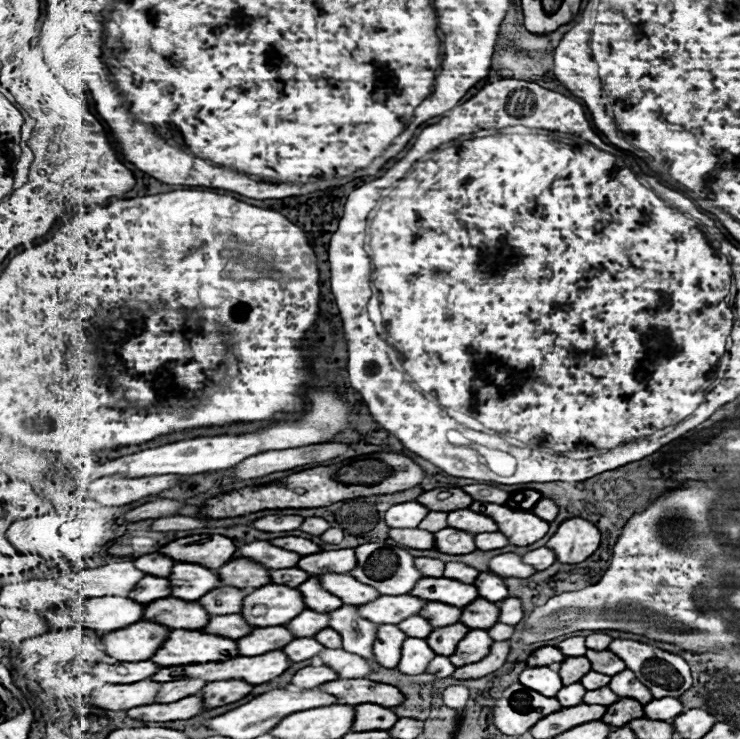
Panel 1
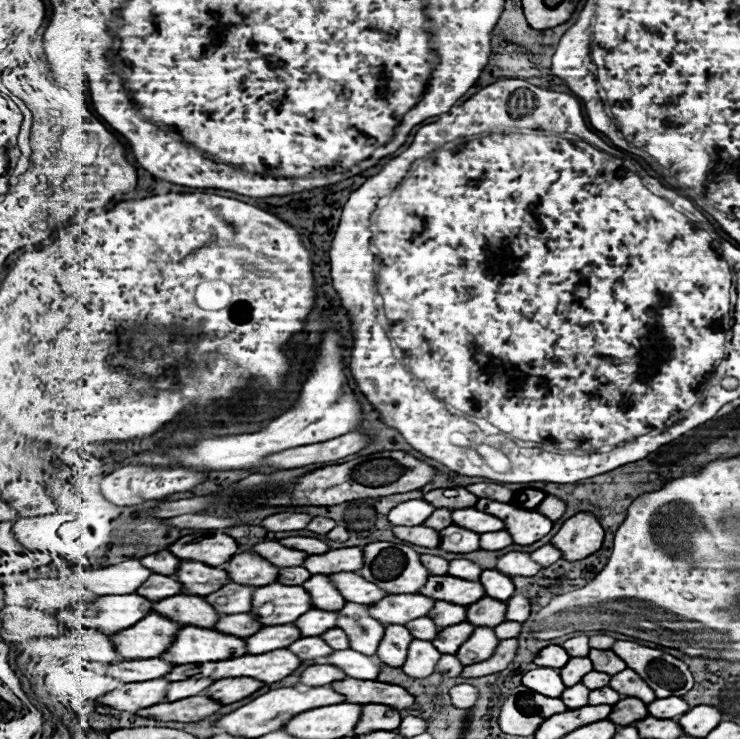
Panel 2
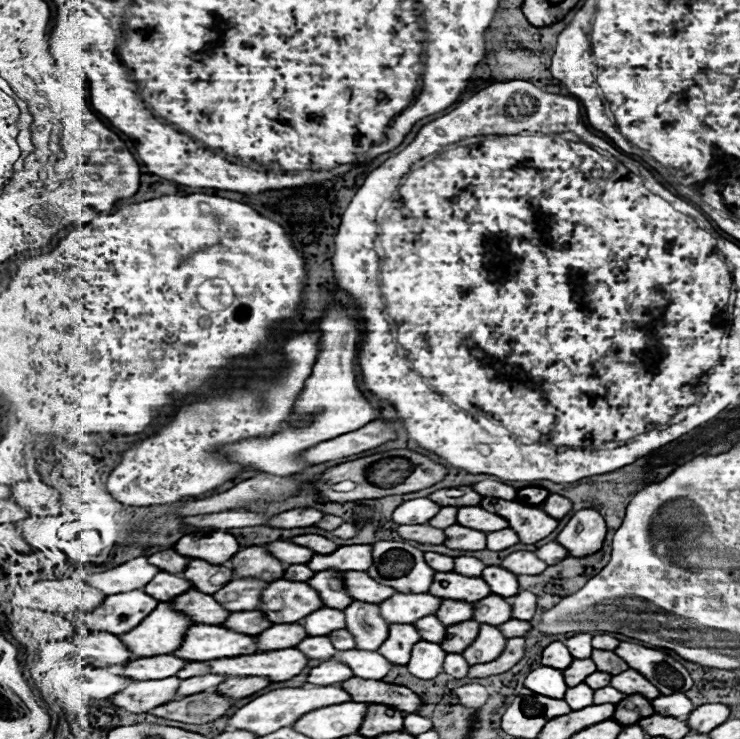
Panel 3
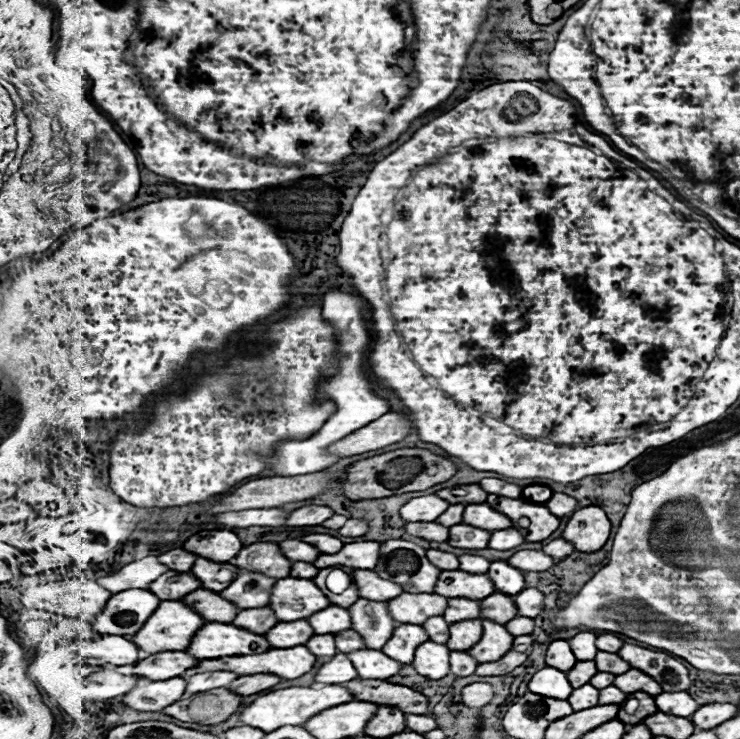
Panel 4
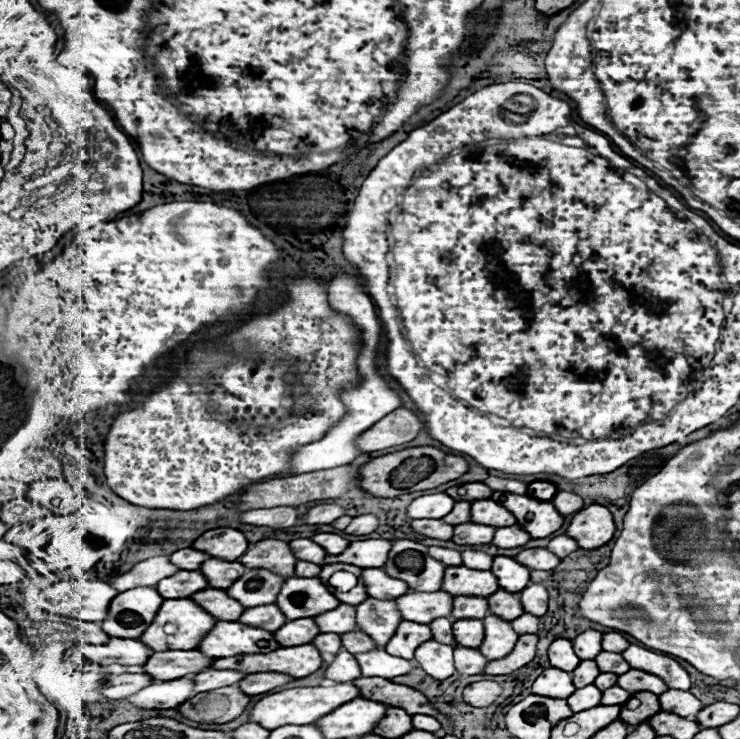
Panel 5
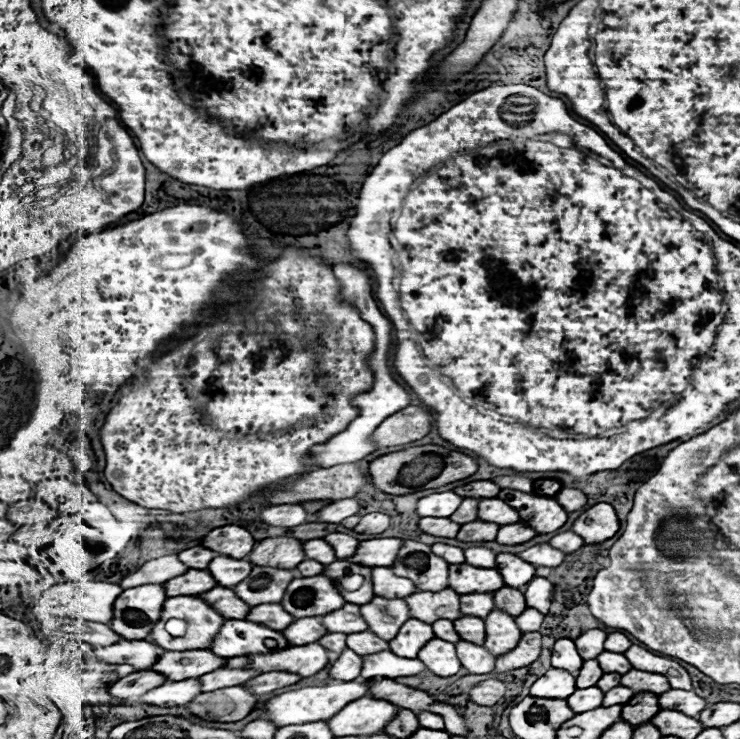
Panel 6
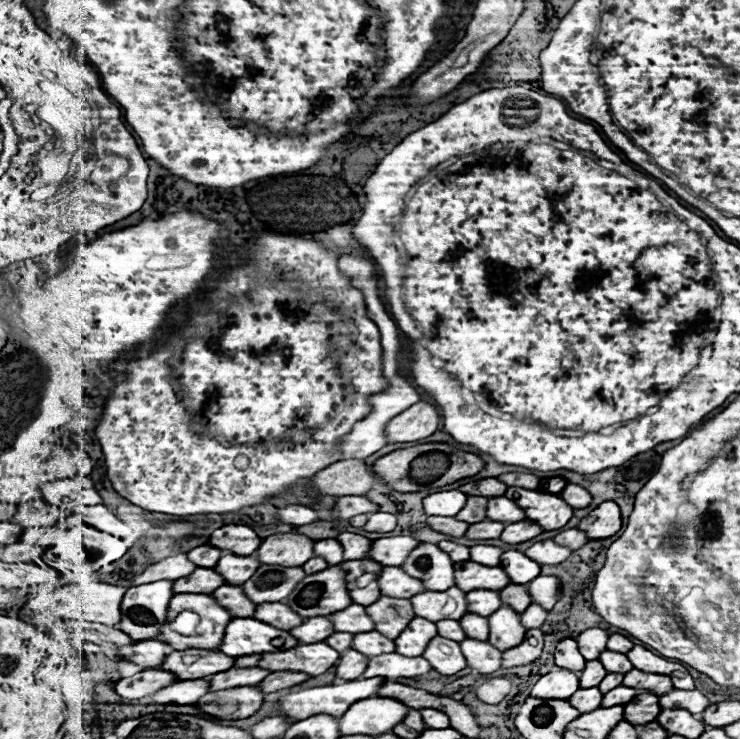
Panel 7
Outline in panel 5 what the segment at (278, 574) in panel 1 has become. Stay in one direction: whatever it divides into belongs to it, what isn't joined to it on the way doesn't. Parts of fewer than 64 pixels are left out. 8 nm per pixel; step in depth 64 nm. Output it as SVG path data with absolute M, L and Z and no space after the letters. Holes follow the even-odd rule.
M300 560L296 564L296 576L318 576L320 570L322 570L322 566L312 564L312 562L304 562L304 560Z

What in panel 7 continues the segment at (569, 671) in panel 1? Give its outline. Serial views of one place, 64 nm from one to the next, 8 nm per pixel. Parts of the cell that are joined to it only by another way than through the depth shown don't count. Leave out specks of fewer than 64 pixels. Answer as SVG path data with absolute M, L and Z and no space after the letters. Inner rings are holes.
M590 660L590 662L586 662L586 668L582 670L582 676L580 676L580 688L598 686L600 680L602 680L606 674L608 674L608 672L606 672L604 666L600 664L600 660Z

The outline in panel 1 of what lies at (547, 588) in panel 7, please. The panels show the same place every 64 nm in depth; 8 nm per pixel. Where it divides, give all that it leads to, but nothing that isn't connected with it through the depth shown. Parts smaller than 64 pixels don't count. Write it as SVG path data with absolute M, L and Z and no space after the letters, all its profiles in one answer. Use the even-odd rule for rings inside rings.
M506 598L504 602L500 602L500 622L504 624L518 624L524 618L524 610L522 610L522 602L518 598Z

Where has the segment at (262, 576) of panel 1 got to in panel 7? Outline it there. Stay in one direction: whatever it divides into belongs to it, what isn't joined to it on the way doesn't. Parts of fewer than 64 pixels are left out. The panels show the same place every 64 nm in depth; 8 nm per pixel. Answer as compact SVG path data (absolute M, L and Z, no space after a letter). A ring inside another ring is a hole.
M296 532L274 534L262 540L258 548L258 558L262 564L302 566L312 558L312 542L312 538Z

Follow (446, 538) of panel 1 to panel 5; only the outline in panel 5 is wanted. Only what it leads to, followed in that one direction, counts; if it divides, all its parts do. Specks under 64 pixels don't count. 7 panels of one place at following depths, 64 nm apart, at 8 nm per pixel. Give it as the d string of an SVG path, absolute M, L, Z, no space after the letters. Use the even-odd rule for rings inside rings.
M458 524L454 526L454 536L452 540L456 544L490 544L492 542L492 532L496 532L496 528L486 526L486 524Z

